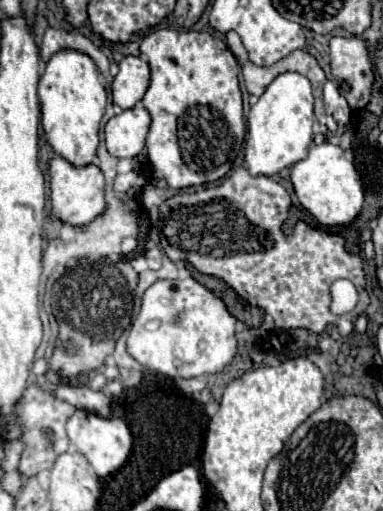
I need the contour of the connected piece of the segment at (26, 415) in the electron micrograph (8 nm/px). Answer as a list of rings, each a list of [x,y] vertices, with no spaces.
[[[30,384],[24,390],[24,394],[16,406],[16,412],[18,412],[20,422],[24,422],[24,442],[26,442],[26,450],[20,460],[20,472],[24,476],[34,476],[40,470],[52,468],[56,458],[68,450],[68,436],[66,436],[64,426],[66,426],[66,420],[76,412],[76,408],[72,404],[60,400],[52,392],[42,390],[38,384]]]

